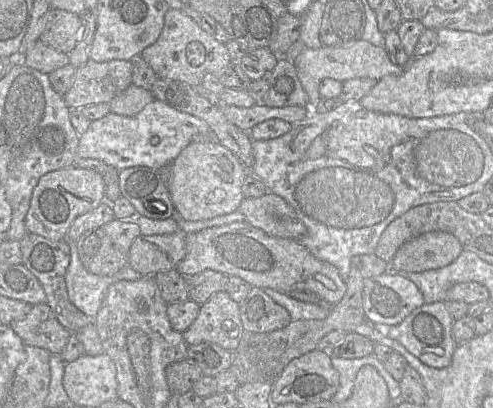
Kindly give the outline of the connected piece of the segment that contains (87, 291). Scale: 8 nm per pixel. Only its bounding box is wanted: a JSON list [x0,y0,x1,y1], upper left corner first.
[65,242,142,321]

